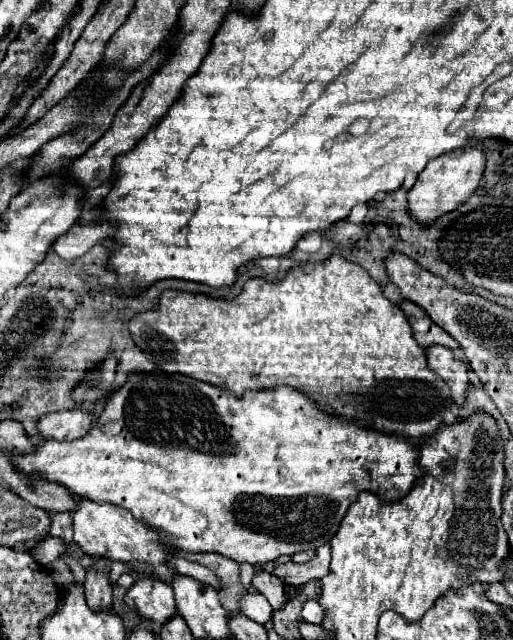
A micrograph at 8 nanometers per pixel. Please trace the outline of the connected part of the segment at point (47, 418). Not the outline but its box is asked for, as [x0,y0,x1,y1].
[35,408,95,440]

